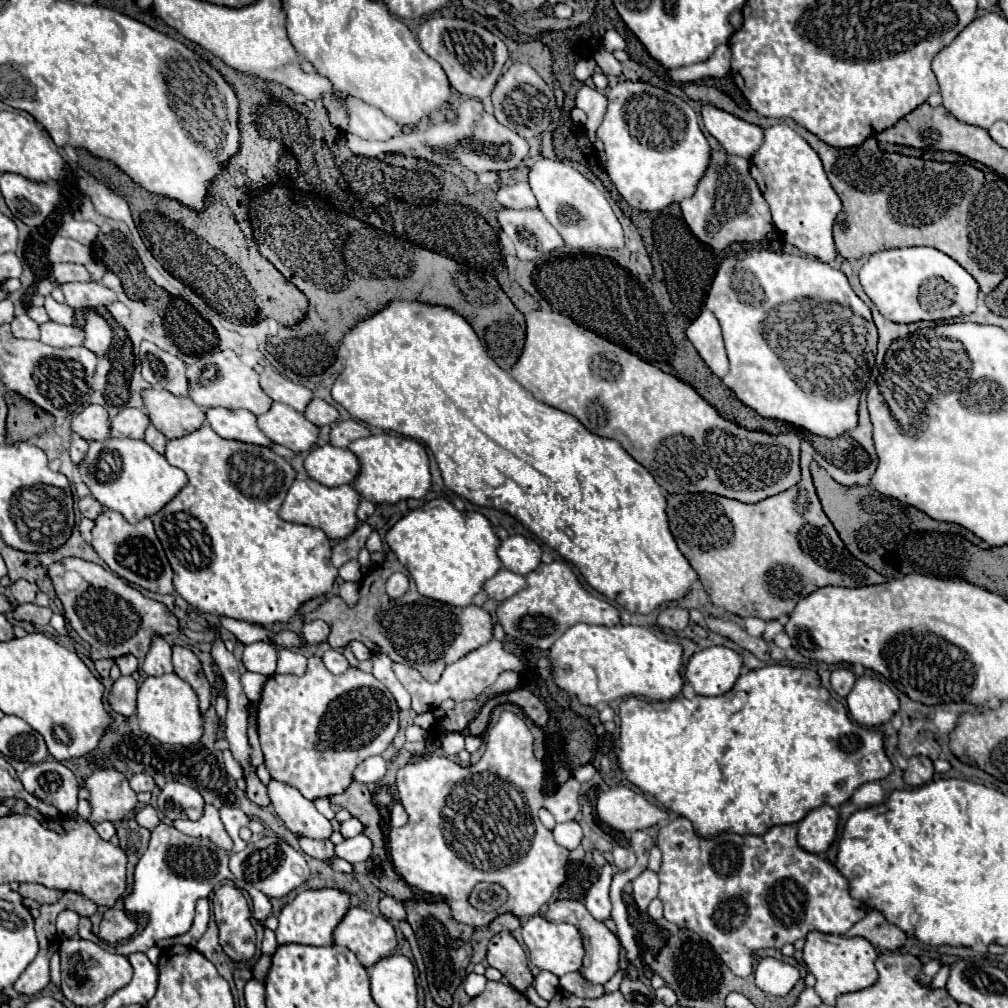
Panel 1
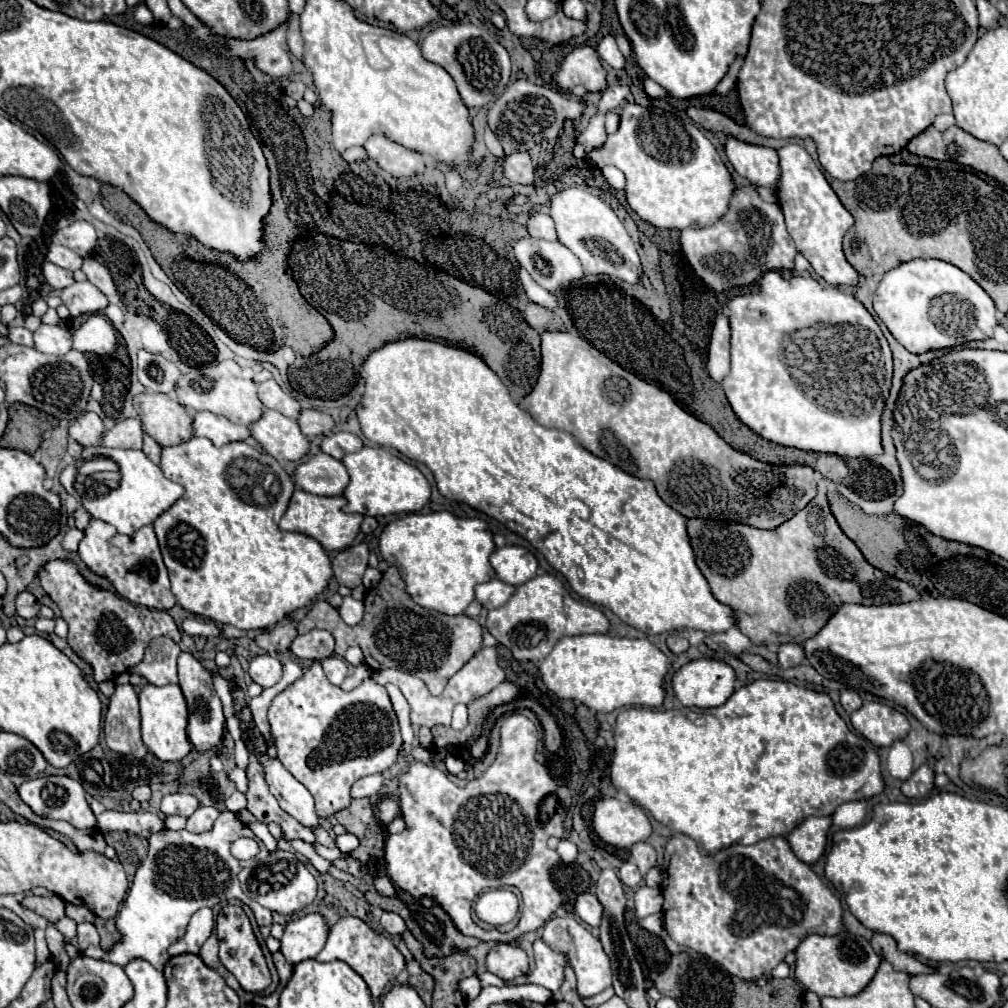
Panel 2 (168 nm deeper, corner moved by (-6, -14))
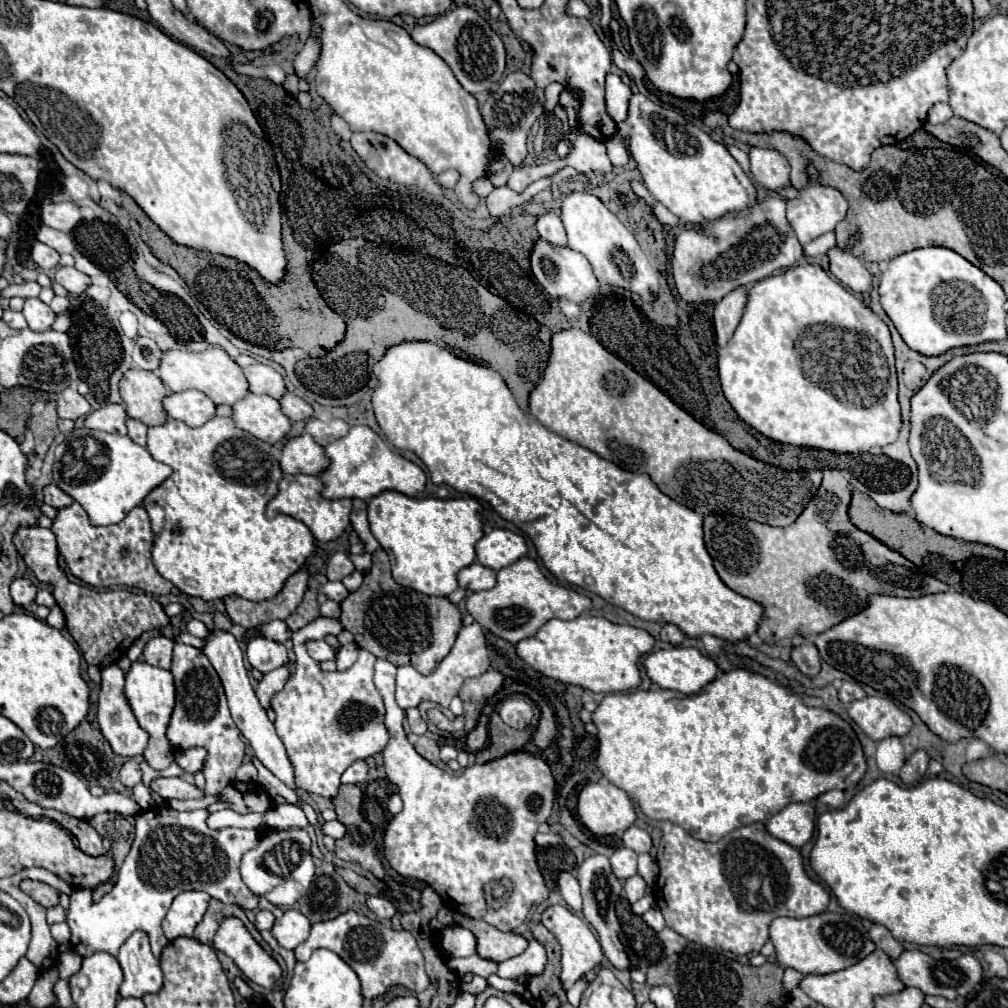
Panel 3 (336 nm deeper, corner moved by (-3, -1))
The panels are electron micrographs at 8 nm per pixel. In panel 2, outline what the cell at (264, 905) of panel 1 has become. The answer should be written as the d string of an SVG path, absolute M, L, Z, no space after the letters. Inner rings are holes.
M232 811L220 813L212 831L204 835L194 835L184 829L182 831L162 829L160 833L154 833L148 839L150 843L148 857L138 867L132 887L128 889L124 905L116 917L116 927L122 933L122 939L110 951L104 951L98 943L96 927L92 923L80 923L76 937L80 953L100 961L110 961L120 967L124 967L132 959L144 959L158 971L162 971L166 961L170 959L168 947L182 939L182 935L186 935L190 915L194 915L202 907L214 907L224 899L240 899L254 911L256 923L260 927L272 925L272 911L264 909L260 903L246 897L244 891L240 889L238 873L244 869L248 861L238 861L230 853L230 843L236 841L238 837L256 839L250 827L242 823L242 819Z

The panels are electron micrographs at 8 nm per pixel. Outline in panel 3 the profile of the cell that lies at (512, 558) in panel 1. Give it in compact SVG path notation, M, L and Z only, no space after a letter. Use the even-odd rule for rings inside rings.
M493 528L489 534L485 534L477 544L475 544L477 560L493 570L501 570L519 558L527 554L527 546L523 536L503 530L503 528Z

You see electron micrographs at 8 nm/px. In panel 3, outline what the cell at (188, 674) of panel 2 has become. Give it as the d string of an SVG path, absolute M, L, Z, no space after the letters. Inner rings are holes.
M179 642L173 650L171 674L175 678L175 708L167 726L167 740L171 744L171 750L185 752L189 748L205 748L205 792L219 794L225 786L229 786L235 780L235 772L245 758L245 742L241 740L239 728L235 726L229 714L223 684L201 650Z

